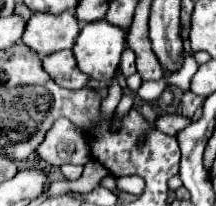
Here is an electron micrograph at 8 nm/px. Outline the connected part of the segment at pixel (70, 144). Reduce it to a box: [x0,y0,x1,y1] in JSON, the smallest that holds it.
[36,117,92,166]

